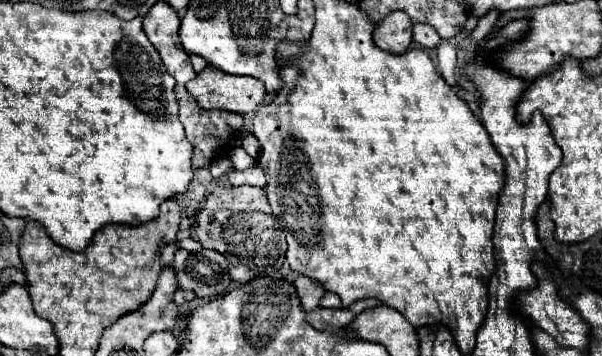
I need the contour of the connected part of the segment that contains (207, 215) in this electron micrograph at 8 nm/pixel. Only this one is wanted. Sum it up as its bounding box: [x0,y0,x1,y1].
[194,186,286,282]

